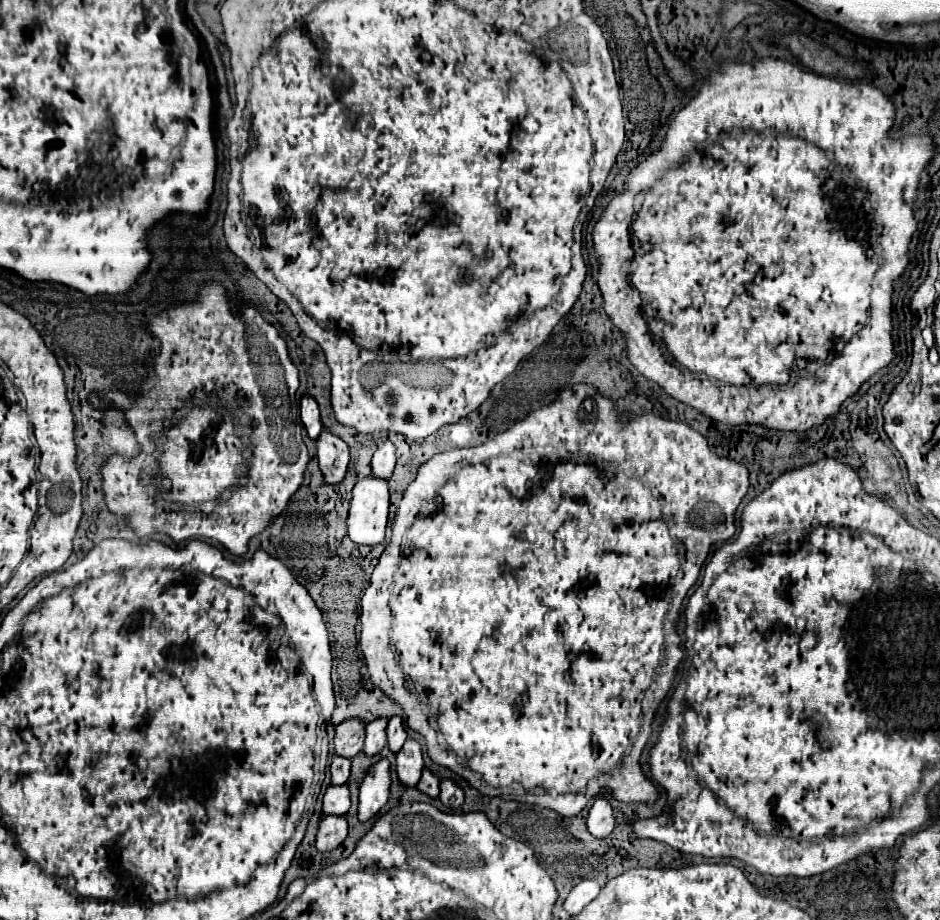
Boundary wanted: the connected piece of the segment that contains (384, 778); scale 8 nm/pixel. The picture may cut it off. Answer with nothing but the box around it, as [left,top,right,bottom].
[358,758,390,820]

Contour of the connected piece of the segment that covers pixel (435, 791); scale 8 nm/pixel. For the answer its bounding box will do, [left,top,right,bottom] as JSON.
[416,768,440,798]

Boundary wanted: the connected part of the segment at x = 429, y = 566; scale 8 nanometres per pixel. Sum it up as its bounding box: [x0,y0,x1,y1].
[360,384,748,816]

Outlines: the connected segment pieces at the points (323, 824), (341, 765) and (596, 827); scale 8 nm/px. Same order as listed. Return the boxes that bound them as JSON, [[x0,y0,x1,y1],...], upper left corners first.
[[316,814,348,852],[330,756,350,784],[588,796,614,838]]

